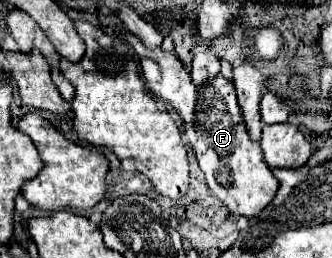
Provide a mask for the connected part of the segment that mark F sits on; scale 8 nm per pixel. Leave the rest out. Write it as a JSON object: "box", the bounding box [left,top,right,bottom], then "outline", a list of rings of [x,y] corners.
{"box":[195,75,279,219],"outline":[[[219,75],[211,83],[203,85],[197,95],[195,153],[199,167],[207,177],[211,193],[219,201],[223,201],[233,215],[243,215],[251,219],[271,203],[279,189],[279,183],[267,163],[263,163],[263,151],[259,151],[259,143],[251,143],[247,135],[233,83]]]}

